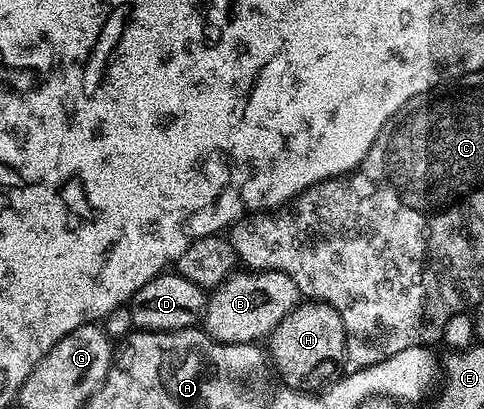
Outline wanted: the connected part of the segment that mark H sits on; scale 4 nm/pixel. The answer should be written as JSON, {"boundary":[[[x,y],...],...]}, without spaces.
{"boundary":[[[302,301],[279,325],[273,329],[267,339],[267,354],[277,365],[286,387],[301,388],[305,381],[320,368],[324,362],[333,362],[345,357],[345,329],[343,320],[335,308],[326,302]]]}

